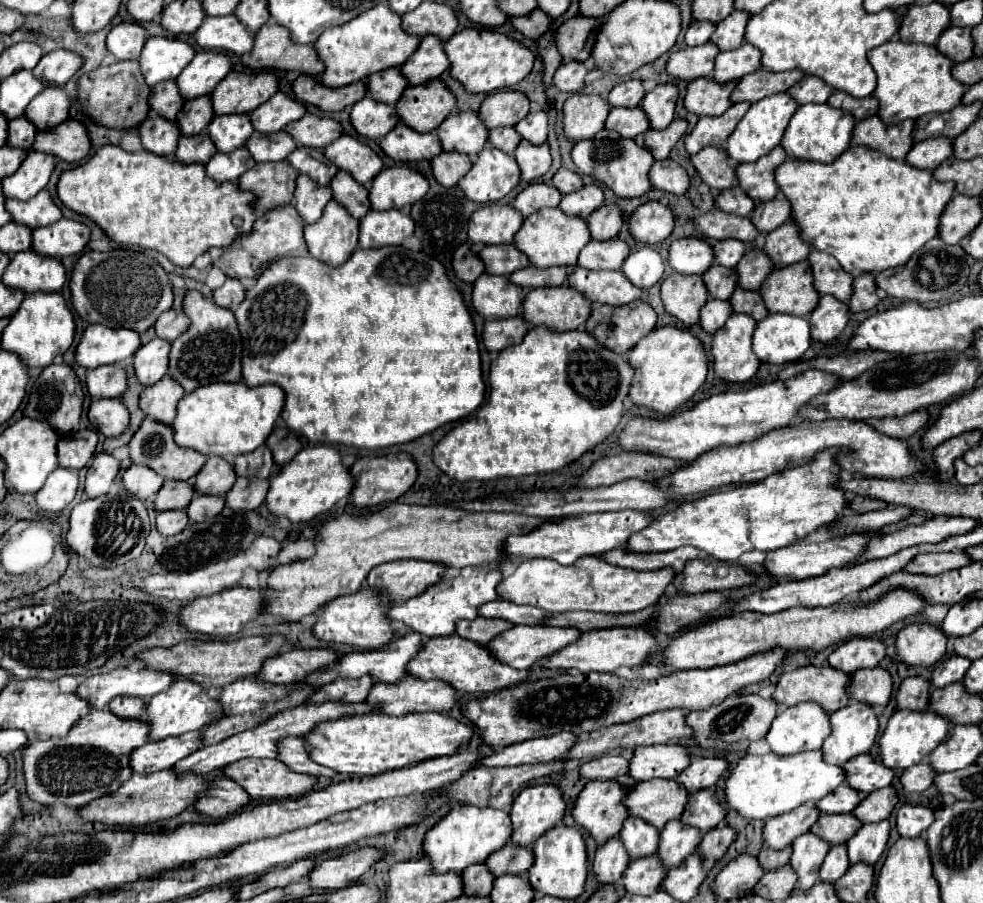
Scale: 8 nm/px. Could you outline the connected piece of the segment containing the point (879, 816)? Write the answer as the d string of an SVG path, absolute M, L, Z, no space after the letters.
M884 787L866 795L852 813L860 823L878 823L892 813L896 803L898 803L896 791L892 787Z

